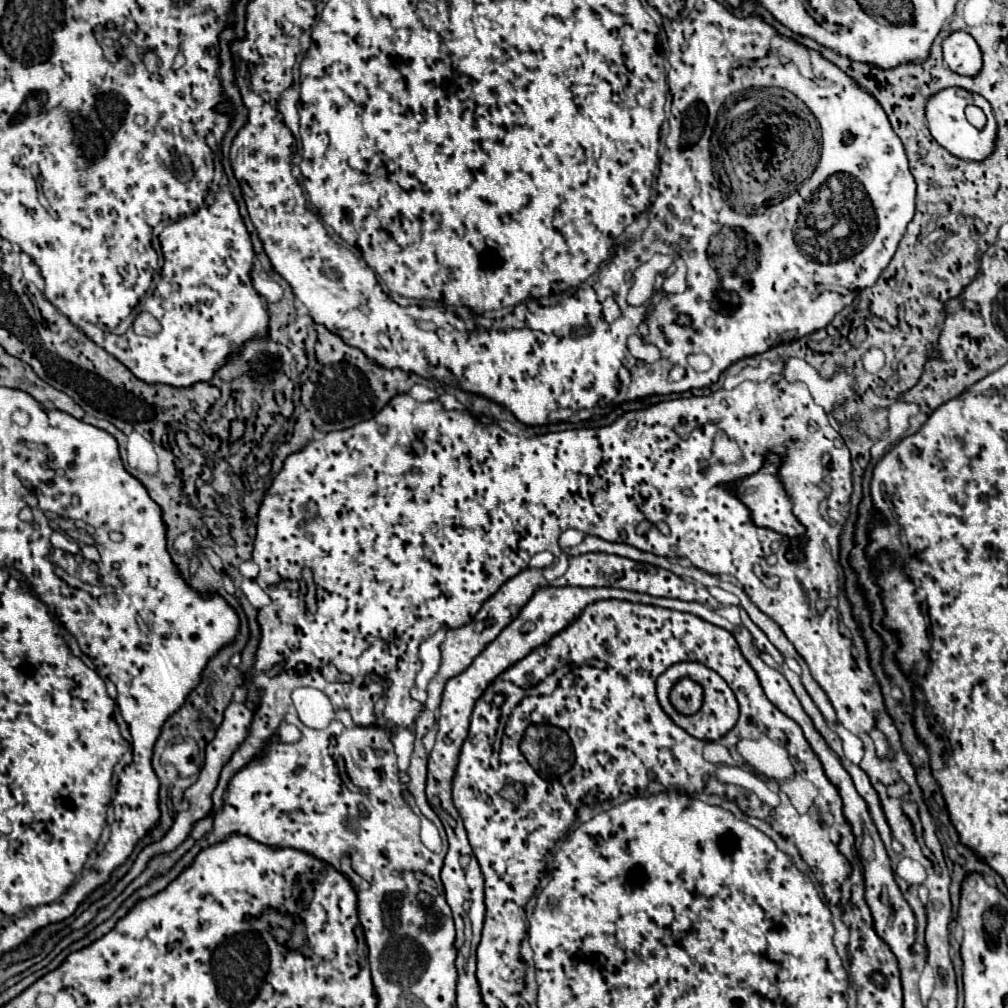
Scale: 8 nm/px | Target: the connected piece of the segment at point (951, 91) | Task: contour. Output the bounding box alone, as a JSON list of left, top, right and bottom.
[927,87,997,163]

